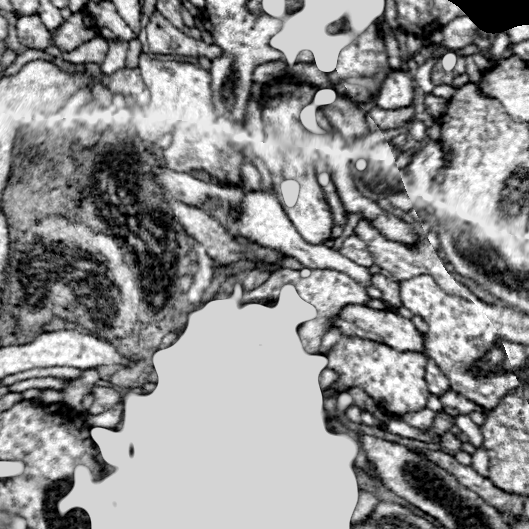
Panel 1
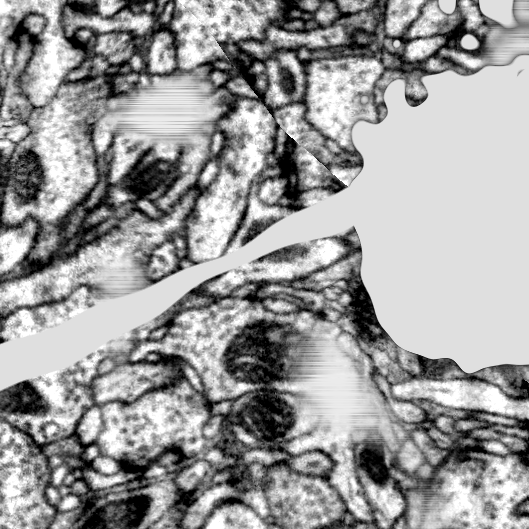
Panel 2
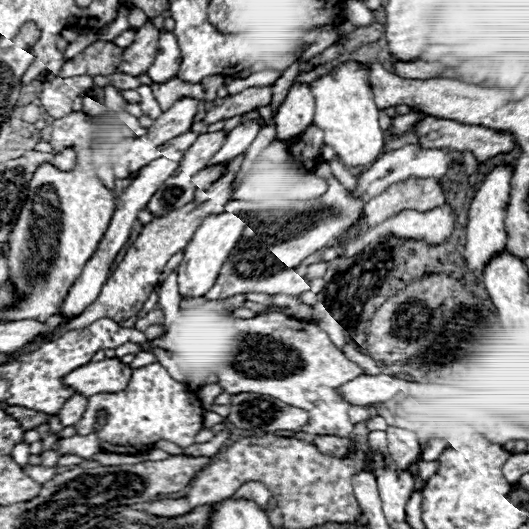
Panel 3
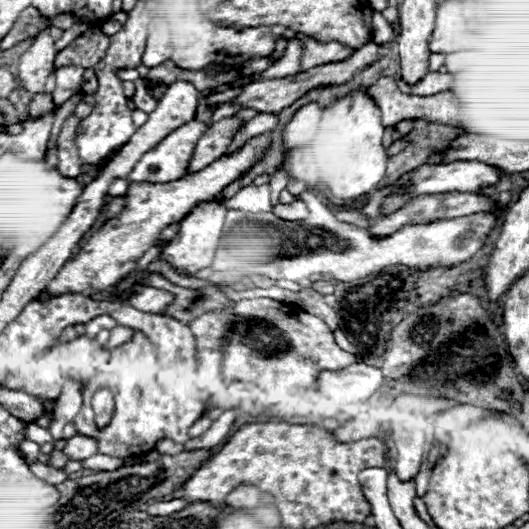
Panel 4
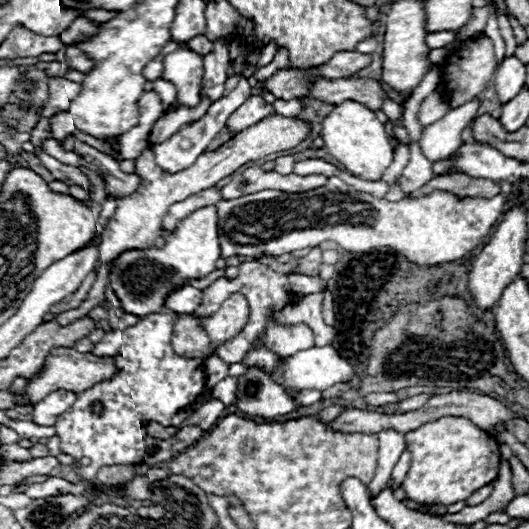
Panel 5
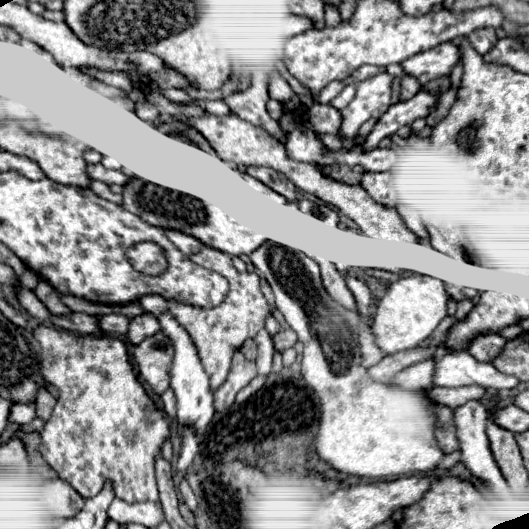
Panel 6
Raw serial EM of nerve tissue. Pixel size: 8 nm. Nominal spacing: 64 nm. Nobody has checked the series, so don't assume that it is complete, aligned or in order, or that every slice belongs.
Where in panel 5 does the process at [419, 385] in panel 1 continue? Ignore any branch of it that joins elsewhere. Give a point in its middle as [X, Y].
[143, 377]

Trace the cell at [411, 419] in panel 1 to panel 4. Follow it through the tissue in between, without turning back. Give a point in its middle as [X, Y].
[78, 447]

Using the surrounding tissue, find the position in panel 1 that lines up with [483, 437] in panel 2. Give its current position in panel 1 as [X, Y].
[46, 392]

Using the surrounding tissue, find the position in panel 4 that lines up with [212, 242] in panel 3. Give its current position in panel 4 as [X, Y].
[205, 219]

